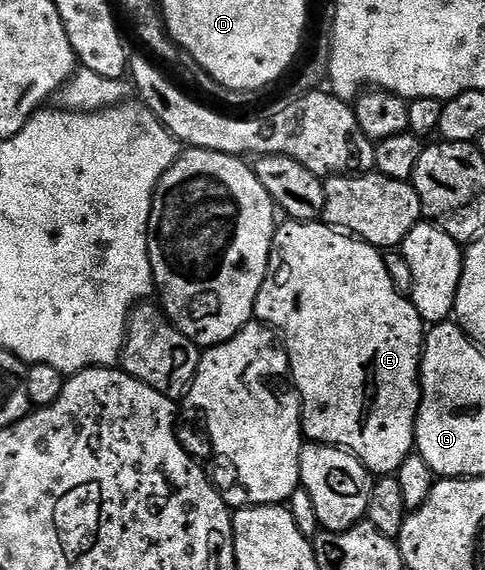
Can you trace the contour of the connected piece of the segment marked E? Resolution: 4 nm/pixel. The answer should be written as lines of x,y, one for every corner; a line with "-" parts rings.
286,219
275,228
274,242
270,248
270,262
268,272
260,291
256,295
254,304
254,317
261,324
271,330
282,329
284,348
290,360
290,376
298,398
302,400
302,435
307,442
320,445
337,445
340,449
347,449
349,453
359,457
363,467
374,475
394,475
415,452
414,424
418,418
418,404
422,398
422,383
420,370
422,367
422,347
424,344
424,322
422,316
416,311
413,301
392,283
388,276
386,258
379,250
367,241
359,241
357,237
339,231
321,220
295,221

